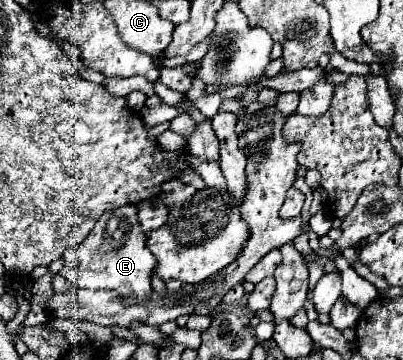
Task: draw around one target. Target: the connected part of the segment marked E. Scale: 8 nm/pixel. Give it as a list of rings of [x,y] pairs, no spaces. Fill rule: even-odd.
[[[124,205],[120,209],[114,209],[112,213],[104,213],[96,221],[86,241],[76,247],[70,247],[62,259],[66,263],[62,275],[74,287],[114,289],[124,295],[124,305],[142,305],[152,293],[150,275],[156,267],[156,259],[146,247],[146,235],[140,227],[134,205]]]

